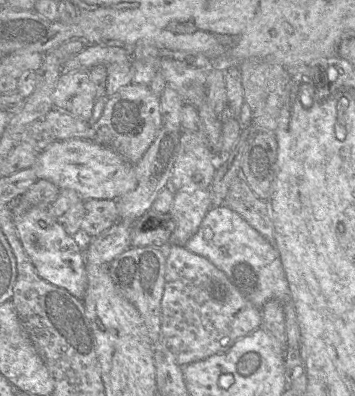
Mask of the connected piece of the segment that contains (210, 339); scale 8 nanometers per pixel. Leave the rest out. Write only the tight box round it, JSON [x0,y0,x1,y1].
[160,246,262,366]

